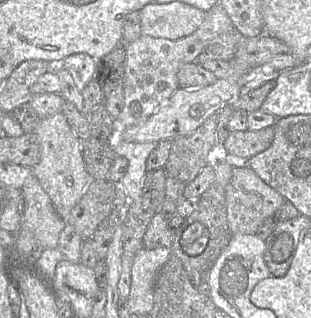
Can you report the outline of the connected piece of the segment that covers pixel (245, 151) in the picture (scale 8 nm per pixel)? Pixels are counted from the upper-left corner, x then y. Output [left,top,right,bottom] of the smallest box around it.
[224,127,274,159]

